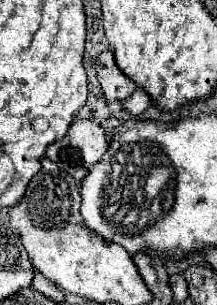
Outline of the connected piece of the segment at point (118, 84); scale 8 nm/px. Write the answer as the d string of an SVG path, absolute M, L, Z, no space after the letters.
M105 48L97 58L95 58L95 70L97 70L97 80L103 88L103 94L107 98L107 102L115 102L115 100L123 100L127 96L133 94L133 90L137 88L115 64L113 60L113 52L111 48Z

